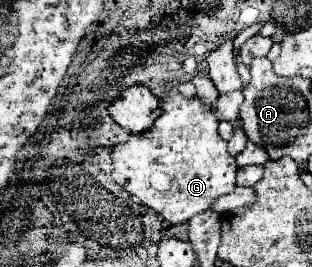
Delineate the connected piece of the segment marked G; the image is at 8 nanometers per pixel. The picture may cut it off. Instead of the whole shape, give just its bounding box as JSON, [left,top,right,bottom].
[111,93,237,223]

